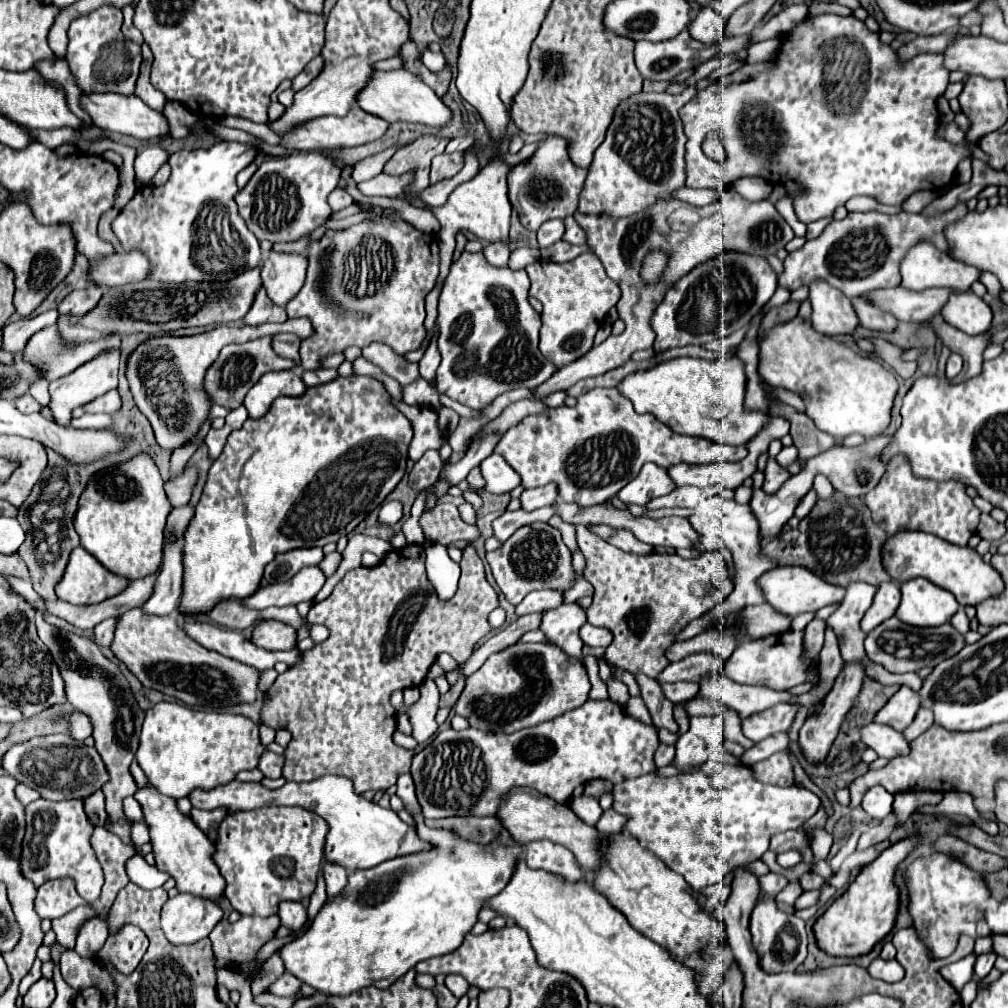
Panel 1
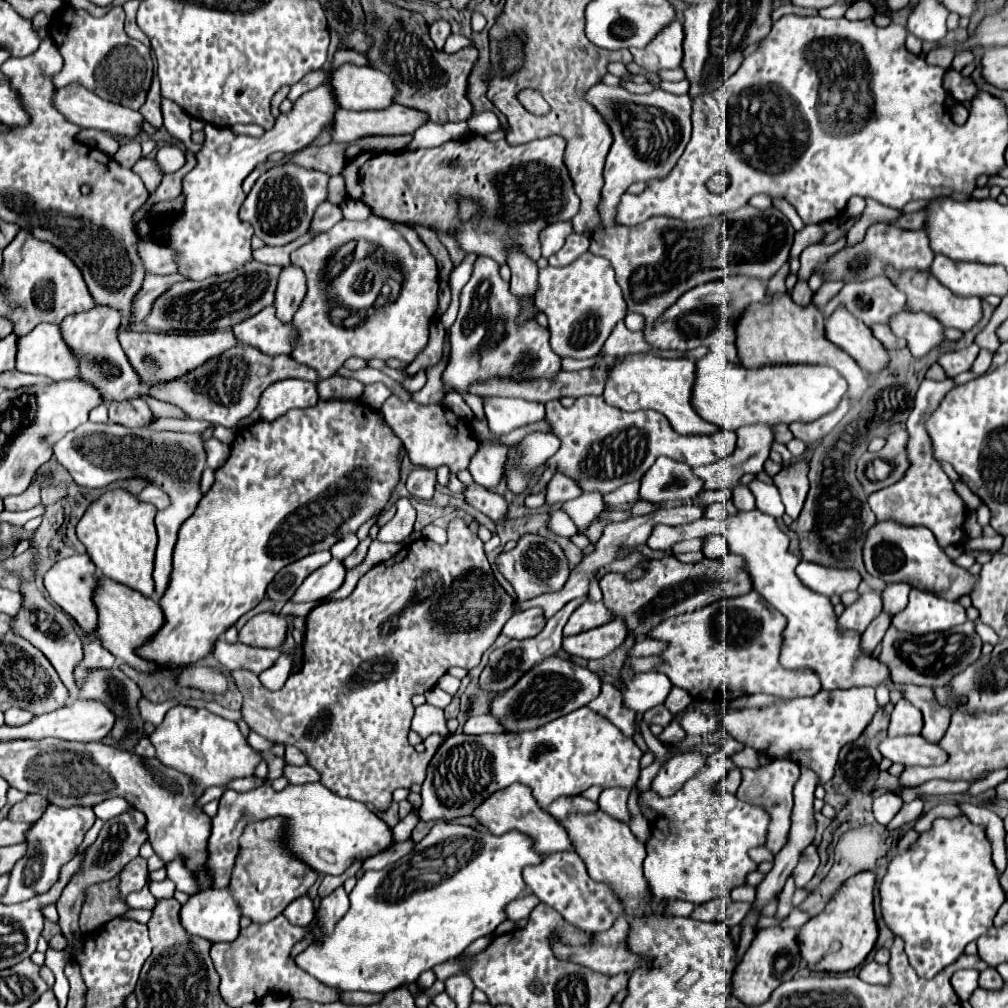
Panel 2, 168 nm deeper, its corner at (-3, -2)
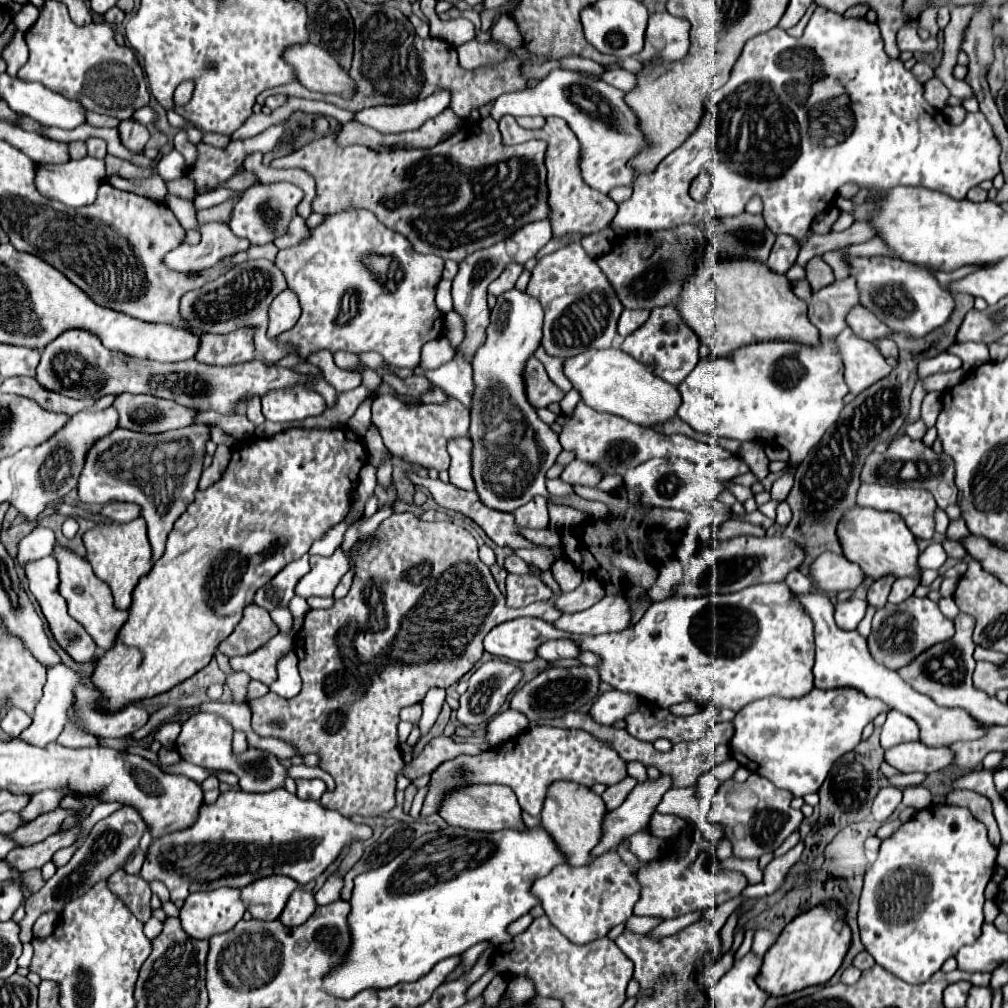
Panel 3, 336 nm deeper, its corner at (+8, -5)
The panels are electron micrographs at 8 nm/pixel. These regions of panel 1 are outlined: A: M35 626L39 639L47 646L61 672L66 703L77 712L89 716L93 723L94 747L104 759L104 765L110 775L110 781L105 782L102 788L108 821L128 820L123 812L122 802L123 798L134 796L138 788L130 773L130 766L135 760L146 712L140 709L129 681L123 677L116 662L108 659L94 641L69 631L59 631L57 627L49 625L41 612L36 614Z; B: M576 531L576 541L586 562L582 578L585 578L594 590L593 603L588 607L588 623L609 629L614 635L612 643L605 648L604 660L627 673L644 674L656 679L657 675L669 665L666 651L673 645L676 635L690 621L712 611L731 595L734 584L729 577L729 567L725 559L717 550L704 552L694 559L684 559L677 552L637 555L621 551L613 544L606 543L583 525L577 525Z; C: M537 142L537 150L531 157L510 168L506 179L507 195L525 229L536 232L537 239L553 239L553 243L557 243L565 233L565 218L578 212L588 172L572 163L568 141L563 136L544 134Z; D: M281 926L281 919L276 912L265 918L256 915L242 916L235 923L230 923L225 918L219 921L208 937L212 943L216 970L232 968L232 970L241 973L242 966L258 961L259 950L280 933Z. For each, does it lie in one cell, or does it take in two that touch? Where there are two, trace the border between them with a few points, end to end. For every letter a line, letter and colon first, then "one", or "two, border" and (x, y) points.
A: one
B: one
C: two, border (564, 219), (550, 218), (536, 232)
D: one

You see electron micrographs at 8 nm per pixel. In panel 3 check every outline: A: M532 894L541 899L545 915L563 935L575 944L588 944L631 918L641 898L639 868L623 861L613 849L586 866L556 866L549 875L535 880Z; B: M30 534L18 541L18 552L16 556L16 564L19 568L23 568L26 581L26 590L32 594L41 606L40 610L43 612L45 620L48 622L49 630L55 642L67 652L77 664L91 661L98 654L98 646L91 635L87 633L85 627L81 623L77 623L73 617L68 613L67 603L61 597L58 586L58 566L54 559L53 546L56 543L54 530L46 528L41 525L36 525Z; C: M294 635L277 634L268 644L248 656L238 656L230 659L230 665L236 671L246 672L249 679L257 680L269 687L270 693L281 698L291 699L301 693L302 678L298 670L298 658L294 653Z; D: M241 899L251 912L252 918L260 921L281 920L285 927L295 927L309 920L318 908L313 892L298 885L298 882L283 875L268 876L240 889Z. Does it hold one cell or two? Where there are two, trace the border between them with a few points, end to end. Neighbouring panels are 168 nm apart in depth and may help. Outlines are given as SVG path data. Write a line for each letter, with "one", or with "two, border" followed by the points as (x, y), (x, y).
A: one
B: two, border (51, 555), (27, 560), (22, 565), (23, 567)
C: two, border (293, 651), (291, 650), (277, 663), (277, 678), (267, 686)
D: two, border (298, 885), (290, 894), (280, 912), (279, 918)

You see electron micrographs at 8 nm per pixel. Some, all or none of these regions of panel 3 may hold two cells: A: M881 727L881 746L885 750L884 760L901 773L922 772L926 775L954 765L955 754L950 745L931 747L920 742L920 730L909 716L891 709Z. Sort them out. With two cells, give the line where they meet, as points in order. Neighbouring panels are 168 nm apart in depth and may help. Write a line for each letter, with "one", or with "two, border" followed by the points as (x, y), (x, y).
A: two, border (919, 741), (910, 740), (896, 743), (885, 751)

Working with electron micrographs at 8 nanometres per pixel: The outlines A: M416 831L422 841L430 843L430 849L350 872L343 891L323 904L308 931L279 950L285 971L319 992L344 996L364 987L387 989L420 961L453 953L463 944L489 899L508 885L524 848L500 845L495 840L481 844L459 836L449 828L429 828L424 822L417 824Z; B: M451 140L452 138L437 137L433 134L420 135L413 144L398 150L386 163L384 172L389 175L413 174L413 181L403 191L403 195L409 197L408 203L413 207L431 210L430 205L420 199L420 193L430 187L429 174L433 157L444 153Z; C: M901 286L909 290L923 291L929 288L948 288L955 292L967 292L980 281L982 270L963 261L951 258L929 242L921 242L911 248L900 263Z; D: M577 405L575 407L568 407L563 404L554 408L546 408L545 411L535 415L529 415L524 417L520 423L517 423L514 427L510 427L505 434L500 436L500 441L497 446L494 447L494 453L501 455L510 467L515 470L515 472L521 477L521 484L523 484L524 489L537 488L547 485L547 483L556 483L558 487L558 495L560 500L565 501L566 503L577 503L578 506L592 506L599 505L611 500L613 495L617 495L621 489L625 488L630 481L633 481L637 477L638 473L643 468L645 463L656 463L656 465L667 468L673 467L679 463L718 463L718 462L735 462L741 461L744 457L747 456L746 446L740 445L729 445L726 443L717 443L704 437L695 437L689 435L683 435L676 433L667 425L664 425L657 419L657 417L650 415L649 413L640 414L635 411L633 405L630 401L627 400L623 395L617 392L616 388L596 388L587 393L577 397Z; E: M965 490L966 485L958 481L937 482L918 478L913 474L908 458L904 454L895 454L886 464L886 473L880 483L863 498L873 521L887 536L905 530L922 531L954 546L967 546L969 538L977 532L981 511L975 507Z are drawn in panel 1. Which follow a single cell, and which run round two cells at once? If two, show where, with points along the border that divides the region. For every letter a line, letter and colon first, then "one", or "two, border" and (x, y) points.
A: one
B: one
C: one
D: one
E: one

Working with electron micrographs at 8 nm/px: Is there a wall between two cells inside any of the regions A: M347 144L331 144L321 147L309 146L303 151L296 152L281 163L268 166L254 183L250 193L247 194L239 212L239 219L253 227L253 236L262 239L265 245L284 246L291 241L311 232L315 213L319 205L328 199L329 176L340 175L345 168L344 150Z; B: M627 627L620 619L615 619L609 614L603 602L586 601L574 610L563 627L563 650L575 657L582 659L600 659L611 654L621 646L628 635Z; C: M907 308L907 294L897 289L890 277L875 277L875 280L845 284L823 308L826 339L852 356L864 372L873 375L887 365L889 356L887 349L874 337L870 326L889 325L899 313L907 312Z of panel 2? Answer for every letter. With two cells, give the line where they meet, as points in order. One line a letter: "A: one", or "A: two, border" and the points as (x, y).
A: two, border (289, 158), (302, 166), (321, 170), (328, 176)
B: two, border (613, 618), (611, 621), (594, 628), (563, 637)
C: two, border (825, 318), (841, 303), (849, 312), (869, 326)

